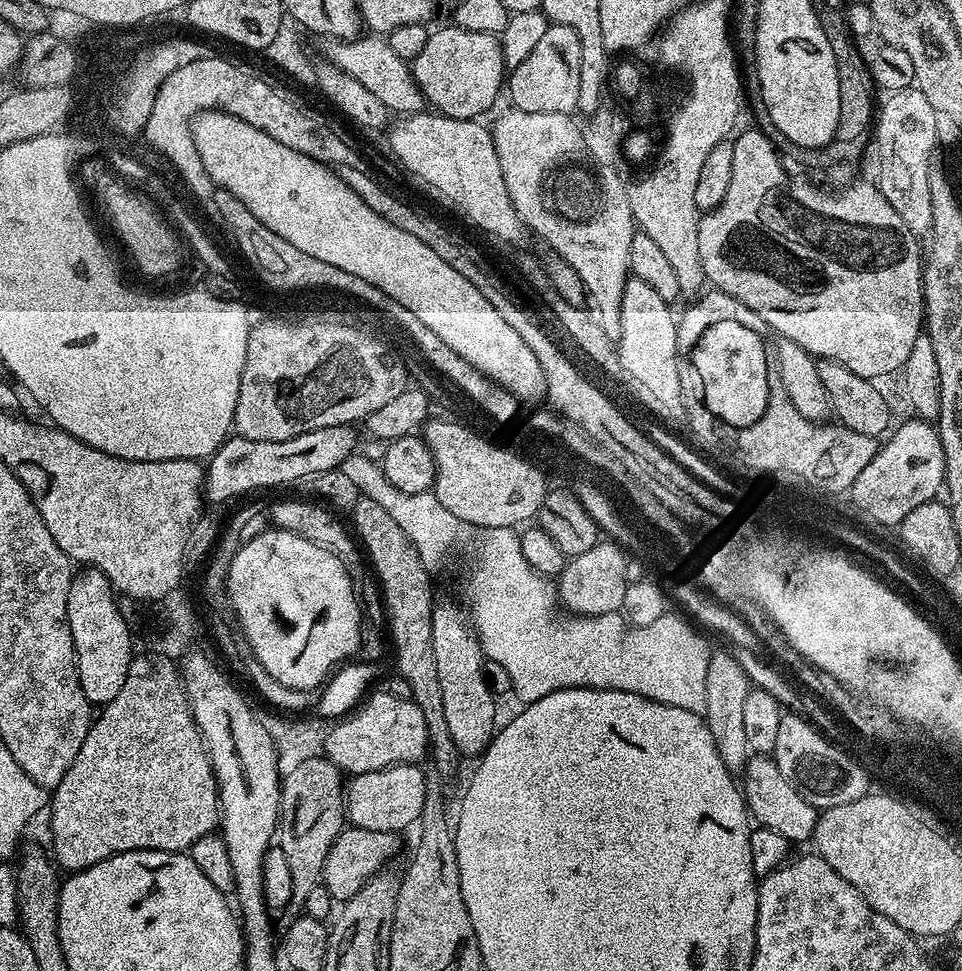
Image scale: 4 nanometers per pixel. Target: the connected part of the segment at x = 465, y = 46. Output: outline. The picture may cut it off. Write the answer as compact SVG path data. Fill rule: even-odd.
M449 26L449 28L440 28L429 35L428 41L426 42L426 47L422 50L422 54L418 54L416 60L411 61L410 67L412 69L412 76L416 80L416 85L422 90L425 101L435 111L439 112L441 116L449 116L450 118L458 118L459 120L475 120L477 118L483 117L483 112L491 106L496 100L496 95L501 95L502 89L506 84L506 69L504 67L504 59L502 58L502 50L500 49L499 39L490 34L478 34L478 30L462 30L455 26Z

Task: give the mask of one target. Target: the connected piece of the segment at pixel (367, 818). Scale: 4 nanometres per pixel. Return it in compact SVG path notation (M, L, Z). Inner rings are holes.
M395 764L382 770L374 770L366 774L351 777L346 784L346 816L355 827L374 830L375 832L403 833L403 828L408 828L417 823L423 806L424 785L423 767L414 764Z

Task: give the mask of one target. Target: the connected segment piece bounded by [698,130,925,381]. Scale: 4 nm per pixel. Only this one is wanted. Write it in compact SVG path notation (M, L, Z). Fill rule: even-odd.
M748 130L748 164L744 164L746 160L742 160L742 156L738 156L738 162L734 162L734 170L730 174L730 186L726 189L726 198L722 198L722 202L713 212L701 215L700 225L698 226L698 254L702 254L702 266L704 267L704 274L709 285L712 284L723 295L733 296L740 304L744 304L749 313L757 312L766 323L772 324L773 333L776 336L785 336L794 342L798 342L798 346L802 346L802 350L806 350L811 356L817 357L821 360L837 360L842 366L846 366L846 370L850 370L854 374L858 374L862 378L875 381L878 374L890 374L890 370L898 370L898 366L902 366L902 362L906 362L906 358L910 358L910 350L914 350L914 342L921 336L922 329L925 327L924 323L924 279L921 276L921 249L920 243L916 236L906 226L906 222L902 222L902 218L898 218L898 210L894 210L894 206L890 206L890 202L886 202L886 198L880 189L876 187L875 183L868 182L868 184L853 183L851 186L844 186L839 189L842 194L842 201L836 203L836 200L829 199L827 196L816 196L816 212L812 212L812 192L808 192L808 188L804 188L804 196L800 196L800 200L796 200L796 196L792 196L792 179L793 173L788 173L784 169L784 164L780 161L780 156L776 153L776 148L763 136L758 130ZM836 228L840 228L840 232L844 232L844 236L848 236L848 244L844 244L844 256L832 256L832 252L828 252L828 248L832 248L832 236L836 236Z

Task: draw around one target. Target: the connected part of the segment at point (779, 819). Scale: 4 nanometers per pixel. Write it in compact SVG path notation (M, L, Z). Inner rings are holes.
M764 754L749 755L748 765L742 776L743 779L746 778L742 782L744 802L748 806L751 819L759 827L777 831L791 842L811 841L815 837L818 809L810 802L806 802L806 798L802 798L802 794L798 794L798 790L794 790L794 786L789 780L782 778L775 759Z

